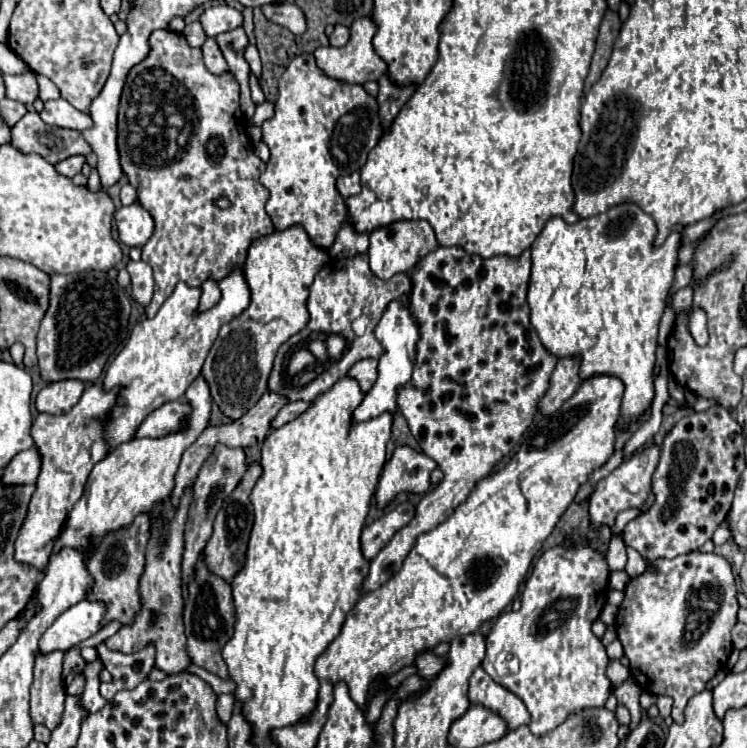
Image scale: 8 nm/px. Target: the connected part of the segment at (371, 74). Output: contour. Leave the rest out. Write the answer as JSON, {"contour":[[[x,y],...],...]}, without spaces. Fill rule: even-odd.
{"contour":[[[357,18],[351,26],[351,40],[347,42],[347,46],[343,48],[317,48],[315,50],[315,62],[317,62],[317,68],[337,80],[337,82],[347,82],[347,84],[365,84],[369,80],[379,80],[385,70],[387,70],[387,64],[375,54],[373,50],[373,34],[375,34],[375,24],[371,22],[371,18]]]}

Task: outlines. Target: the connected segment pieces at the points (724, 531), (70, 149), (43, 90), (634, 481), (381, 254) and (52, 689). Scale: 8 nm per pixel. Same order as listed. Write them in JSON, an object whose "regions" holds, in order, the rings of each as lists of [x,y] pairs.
{"regions":[[[[729,515],[726,516],[725,520],[719,525],[717,530],[715,531],[715,536],[713,536],[713,542],[715,542],[715,546],[721,546],[723,542],[727,542],[727,540],[731,536],[731,531],[729,530]]],[[[27,112],[13,128],[11,128],[11,144],[19,150],[35,152],[43,156],[49,164],[57,164],[69,156],[87,156],[91,146],[87,146],[85,138],[77,130],[57,128],[45,124],[39,114]]],[[[37,74],[37,82],[39,82],[39,96],[41,96],[41,100],[55,100],[55,98],[61,98],[59,88],[57,88],[49,78],[43,78],[41,74]]],[[[659,446],[643,448],[643,450],[635,452],[631,460],[617,466],[607,478],[601,478],[597,482],[595,492],[591,494],[591,500],[589,500],[589,526],[593,530],[599,530],[601,526],[611,528],[615,524],[615,518],[619,512],[623,512],[627,508],[643,506],[643,502],[647,500],[647,496],[651,492],[651,476],[655,472],[657,462],[659,462],[659,452],[661,452]]],[[[399,220],[399,222],[391,222],[383,228],[377,228],[369,234],[369,266],[371,272],[379,278],[391,278],[399,272],[411,272],[415,268],[415,264],[419,262],[419,258],[427,256],[429,252],[433,252],[437,248],[437,240],[435,240],[435,232],[431,228],[431,224],[427,220]]],[[[63,650],[37,654],[35,680],[31,686],[31,718],[35,724],[45,724],[49,730],[59,726],[65,706],[65,688],[61,680]]]]}

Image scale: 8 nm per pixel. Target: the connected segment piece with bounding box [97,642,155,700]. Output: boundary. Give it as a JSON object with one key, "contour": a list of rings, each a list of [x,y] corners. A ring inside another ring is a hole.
{"contour":[[[103,642],[97,646],[97,652],[103,660],[103,666],[113,674],[113,682],[105,684],[101,682],[101,696],[105,700],[111,700],[115,690],[131,690],[131,686],[137,686],[139,682],[147,680],[147,674],[151,672],[155,664],[155,648],[147,646],[133,654],[121,654],[111,652],[103,646]]]}

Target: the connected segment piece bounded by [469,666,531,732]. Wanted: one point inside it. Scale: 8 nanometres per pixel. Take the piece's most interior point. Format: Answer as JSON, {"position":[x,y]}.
{"position":[482,690]}

